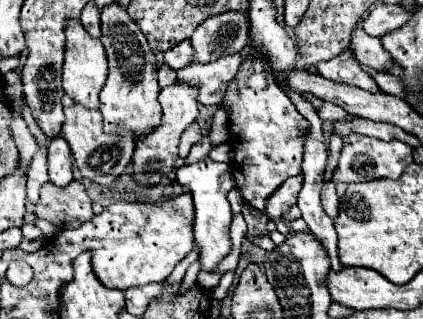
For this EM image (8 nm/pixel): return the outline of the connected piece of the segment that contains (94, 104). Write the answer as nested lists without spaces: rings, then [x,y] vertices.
[[[67,21],[67,53],[63,63],[63,89],[75,103],[87,109],[99,109],[99,93],[107,79],[107,57],[99,39],[93,39],[81,25],[81,21]]]

